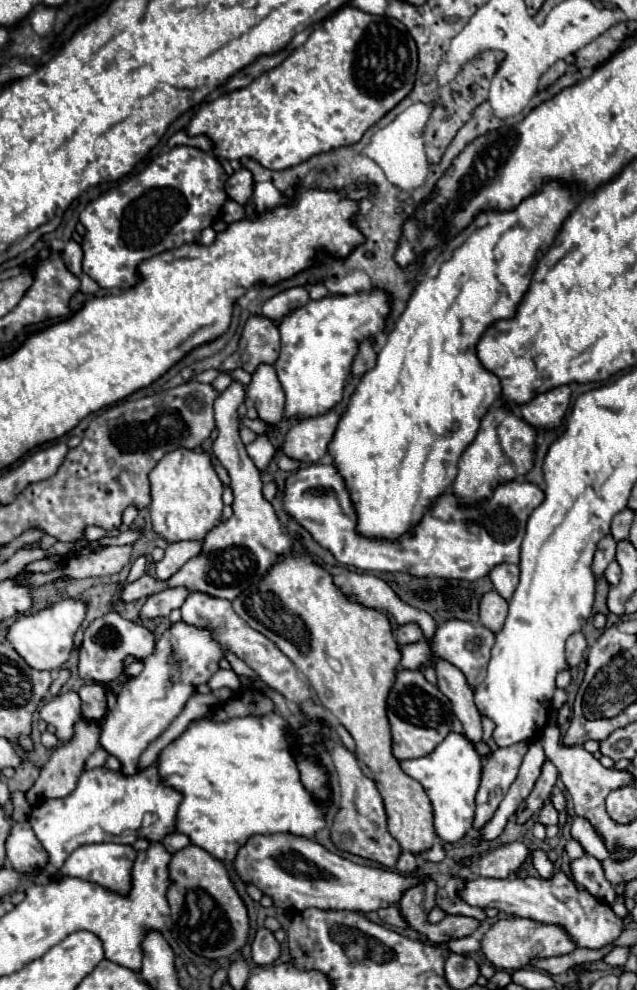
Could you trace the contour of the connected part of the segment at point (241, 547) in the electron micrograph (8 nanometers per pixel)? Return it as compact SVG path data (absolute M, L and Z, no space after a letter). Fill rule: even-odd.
M233 381L217 399L215 399L215 425L219 429L219 437L213 441L213 453L219 463L227 469L231 477L231 489L235 495L233 501L233 517L217 525L211 533L207 533L201 553L193 557L177 575L169 577L167 581L157 581L149 575L143 575L135 583L129 583L121 591L121 601L131 603L141 597L155 595L159 591L171 587L185 587L187 591L201 591L211 597L233 601L237 591L249 587L253 581L267 575L267 571L277 563L281 555L297 553L293 539L281 529L281 523L271 507L271 503L261 495L261 471L255 467L251 457L245 451L245 445L239 437L239 413L237 407L245 399L245 387L239 381Z

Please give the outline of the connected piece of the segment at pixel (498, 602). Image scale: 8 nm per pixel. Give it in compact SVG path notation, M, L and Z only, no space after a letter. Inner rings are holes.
M497 591L485 593L481 599L481 605L479 605L481 625L485 625L493 633L497 633L497 631L501 631L505 617L507 617L507 601Z

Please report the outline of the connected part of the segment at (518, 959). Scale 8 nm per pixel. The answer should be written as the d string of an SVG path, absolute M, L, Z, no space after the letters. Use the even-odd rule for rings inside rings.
M513 917L505 921L497 921L483 937L481 937L481 951L485 957L503 971L517 971L523 967L529 967L531 959L535 957L557 957L557 955L567 955L575 951L575 943L571 937L557 925L541 925L531 919L523 917Z

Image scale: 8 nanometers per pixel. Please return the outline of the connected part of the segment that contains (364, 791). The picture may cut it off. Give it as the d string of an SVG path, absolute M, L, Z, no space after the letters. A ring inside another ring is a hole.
M337 737L325 739L325 747L329 751L331 765L335 765L333 791L335 791L337 811L335 811L333 827L331 827L331 841L341 851L361 855L361 857L377 861L385 867L395 867L395 863L401 855L401 847L387 831L387 815L385 815L383 799L381 799L381 793L377 791L375 781L361 773L355 755L351 751L347 751Z

